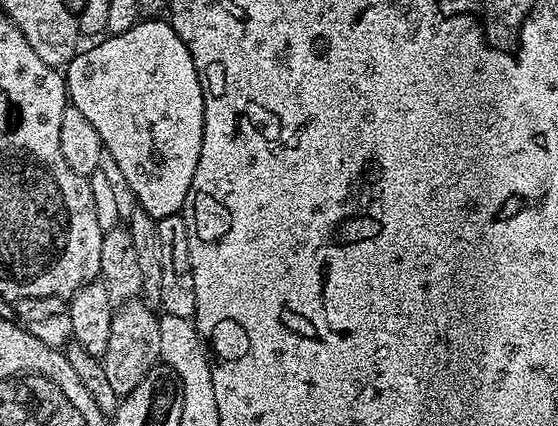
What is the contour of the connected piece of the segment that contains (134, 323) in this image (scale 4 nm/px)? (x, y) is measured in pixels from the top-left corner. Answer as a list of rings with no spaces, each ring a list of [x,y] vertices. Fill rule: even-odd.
[[[139,298],[115,308],[110,325],[110,341],[106,344],[102,362],[106,369],[106,378],[116,395],[123,397],[138,389],[138,383],[146,377],[146,373],[150,373],[150,369],[161,362],[162,336],[158,333],[159,324],[157,312]]]

